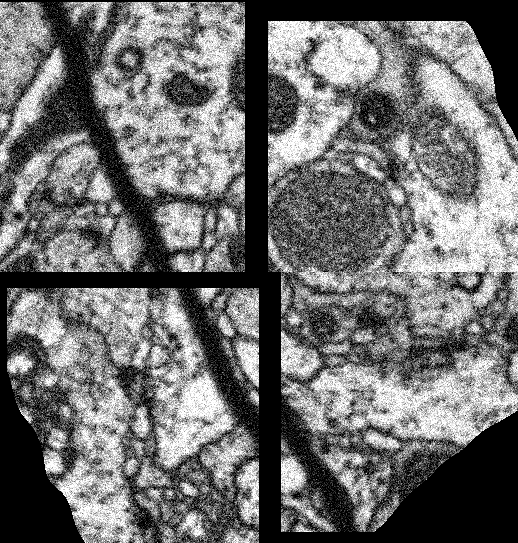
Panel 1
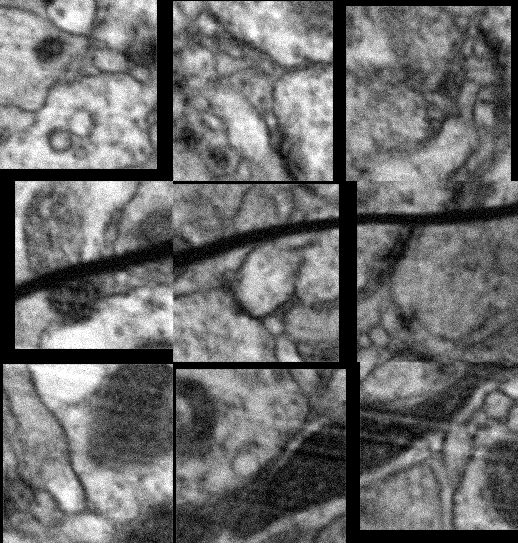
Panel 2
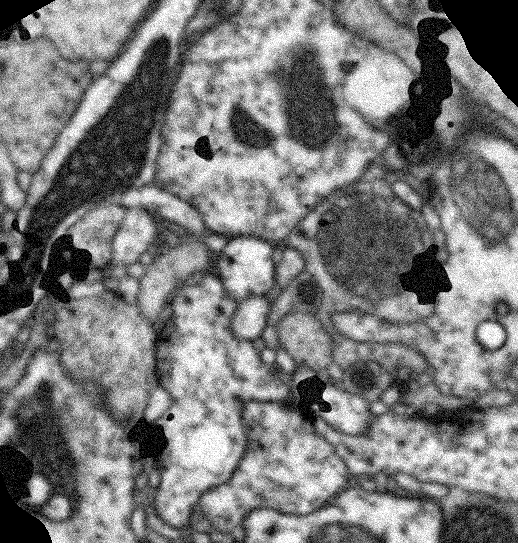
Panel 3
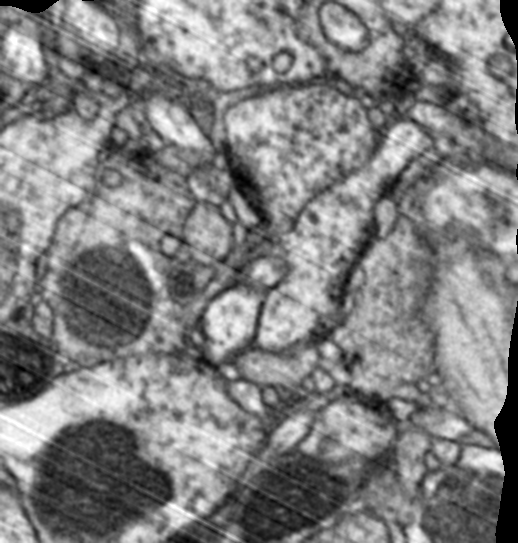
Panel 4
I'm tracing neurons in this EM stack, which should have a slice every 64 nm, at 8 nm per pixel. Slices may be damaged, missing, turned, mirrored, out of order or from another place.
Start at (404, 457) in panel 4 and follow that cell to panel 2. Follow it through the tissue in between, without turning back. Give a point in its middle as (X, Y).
(458, 445)

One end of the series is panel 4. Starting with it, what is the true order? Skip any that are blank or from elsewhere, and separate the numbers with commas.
4, 2, 3, 1

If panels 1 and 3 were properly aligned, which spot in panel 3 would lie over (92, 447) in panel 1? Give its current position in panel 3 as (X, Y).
(102, 494)

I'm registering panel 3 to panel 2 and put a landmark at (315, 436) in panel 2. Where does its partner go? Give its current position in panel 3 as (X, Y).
(138, 164)

